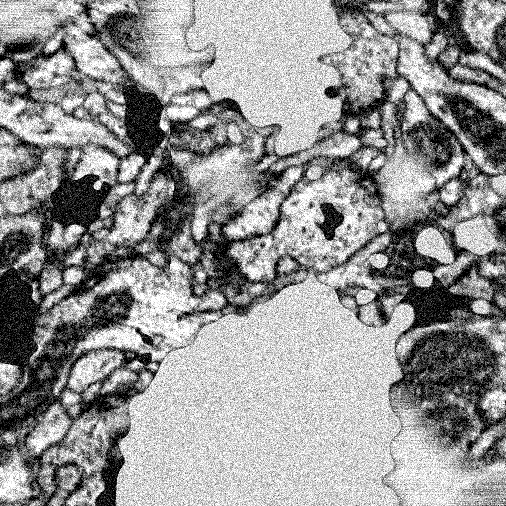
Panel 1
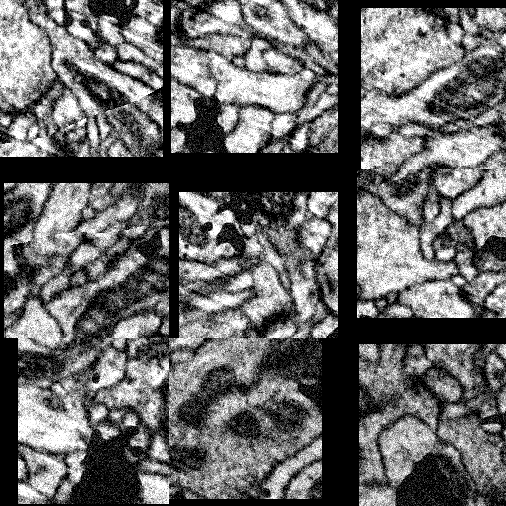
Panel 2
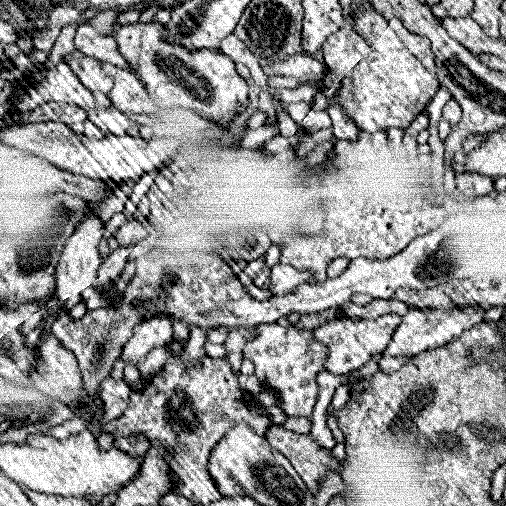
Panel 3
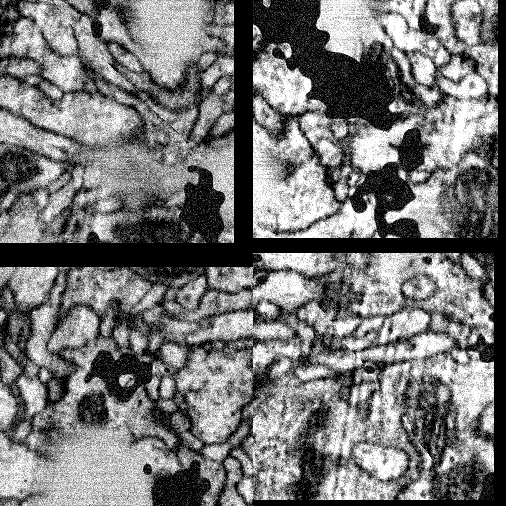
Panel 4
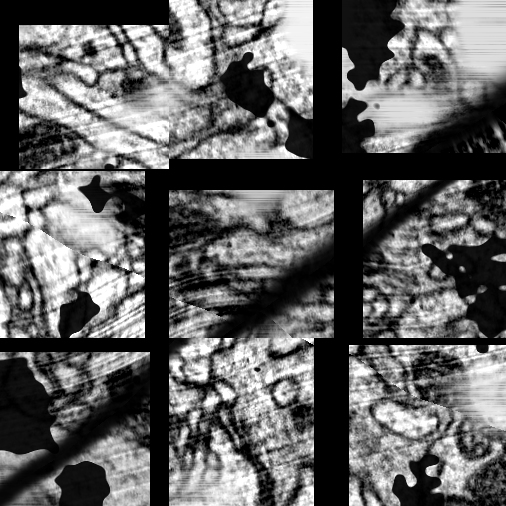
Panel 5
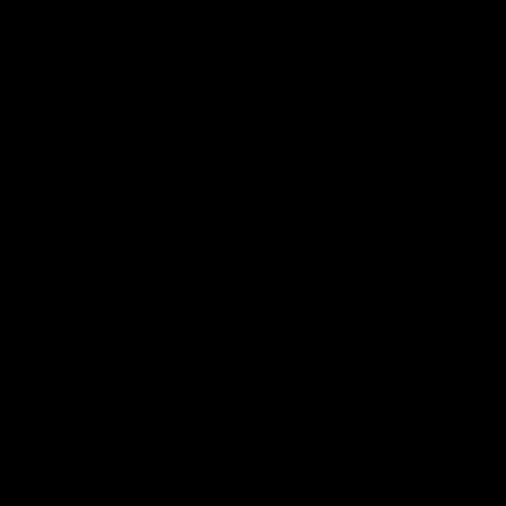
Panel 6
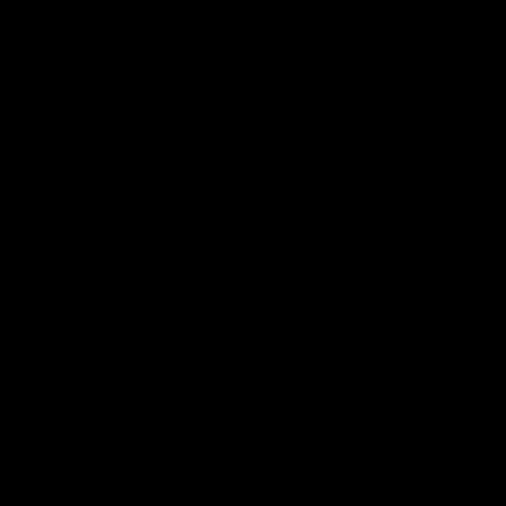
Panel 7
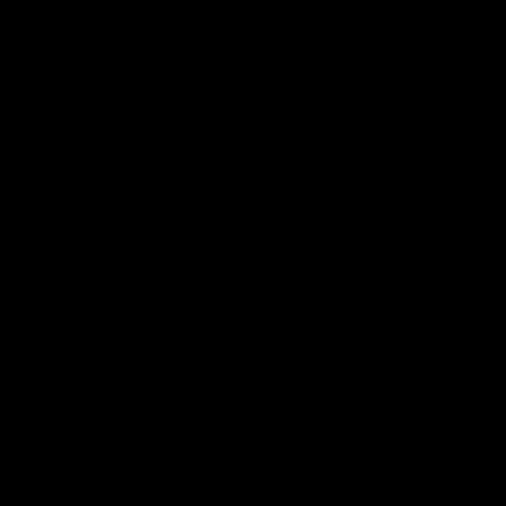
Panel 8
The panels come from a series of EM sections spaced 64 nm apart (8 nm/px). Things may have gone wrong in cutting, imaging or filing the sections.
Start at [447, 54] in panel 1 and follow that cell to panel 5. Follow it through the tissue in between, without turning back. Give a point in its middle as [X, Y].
[472, 88]

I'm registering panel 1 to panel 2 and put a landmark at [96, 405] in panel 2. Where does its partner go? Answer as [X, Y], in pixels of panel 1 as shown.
[46, 455]

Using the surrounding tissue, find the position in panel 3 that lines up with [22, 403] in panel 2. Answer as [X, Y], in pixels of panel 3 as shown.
[27, 448]

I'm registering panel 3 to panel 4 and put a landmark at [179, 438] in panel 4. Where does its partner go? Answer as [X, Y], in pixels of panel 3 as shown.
[267, 417]

